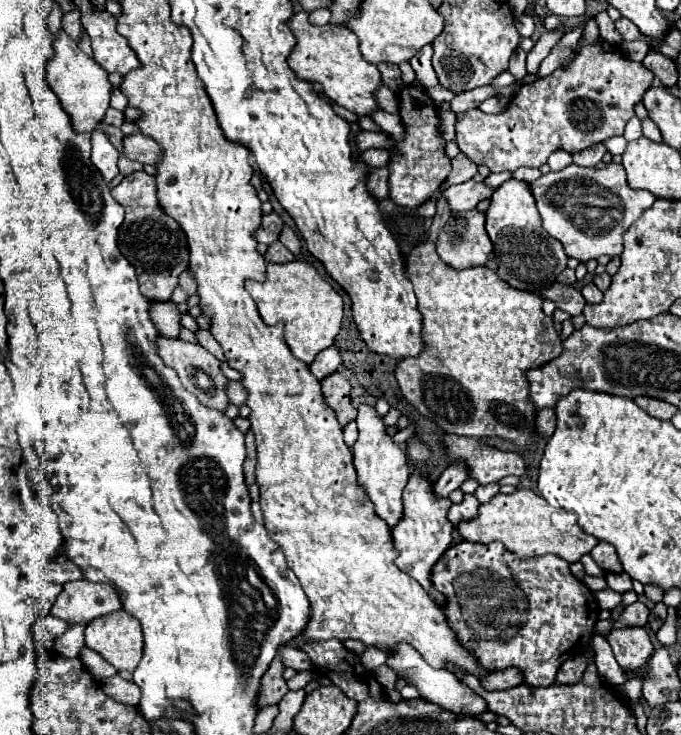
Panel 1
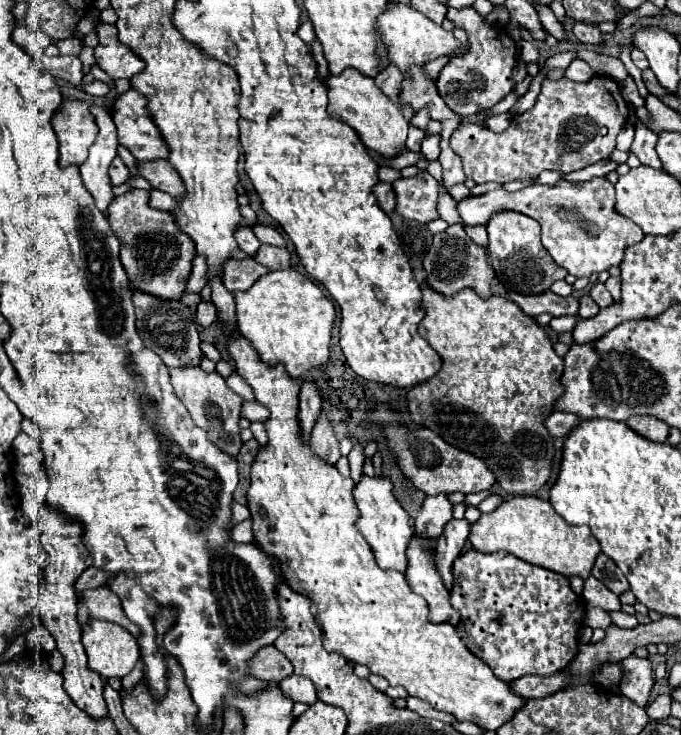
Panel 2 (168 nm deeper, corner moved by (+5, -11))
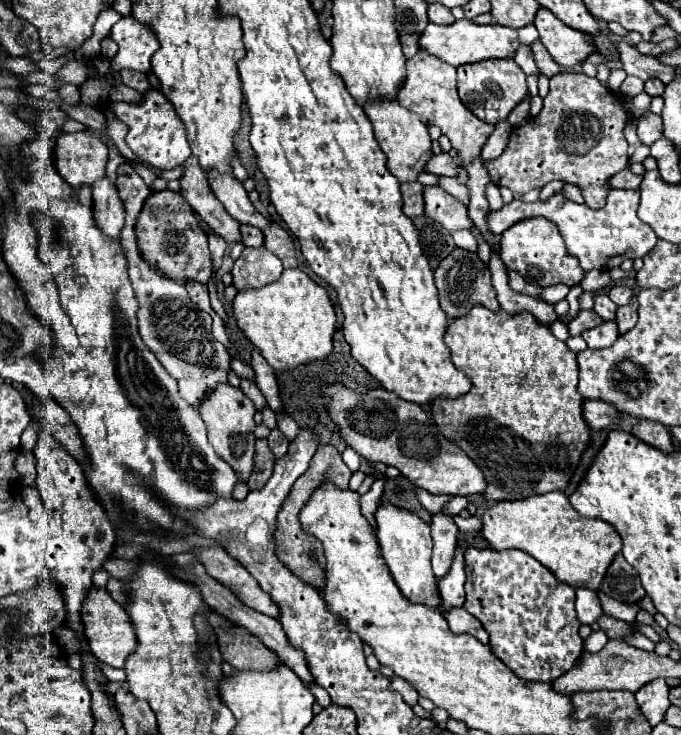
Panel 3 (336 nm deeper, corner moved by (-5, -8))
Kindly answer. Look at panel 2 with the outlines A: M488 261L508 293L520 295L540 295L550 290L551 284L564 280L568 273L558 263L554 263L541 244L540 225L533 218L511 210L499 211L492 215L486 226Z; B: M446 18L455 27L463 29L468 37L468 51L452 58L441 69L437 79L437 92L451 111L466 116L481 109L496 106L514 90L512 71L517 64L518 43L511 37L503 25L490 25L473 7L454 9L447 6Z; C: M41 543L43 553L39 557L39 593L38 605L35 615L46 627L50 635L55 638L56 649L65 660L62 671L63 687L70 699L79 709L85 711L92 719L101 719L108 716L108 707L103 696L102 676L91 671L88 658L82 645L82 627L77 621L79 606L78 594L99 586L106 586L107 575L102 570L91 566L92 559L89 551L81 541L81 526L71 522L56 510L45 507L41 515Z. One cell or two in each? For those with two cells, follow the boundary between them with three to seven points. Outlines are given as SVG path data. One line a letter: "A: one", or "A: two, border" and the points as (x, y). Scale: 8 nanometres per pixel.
A: one
B: one
C: two, border (90, 566), (73, 583), (72, 586), (77, 594)

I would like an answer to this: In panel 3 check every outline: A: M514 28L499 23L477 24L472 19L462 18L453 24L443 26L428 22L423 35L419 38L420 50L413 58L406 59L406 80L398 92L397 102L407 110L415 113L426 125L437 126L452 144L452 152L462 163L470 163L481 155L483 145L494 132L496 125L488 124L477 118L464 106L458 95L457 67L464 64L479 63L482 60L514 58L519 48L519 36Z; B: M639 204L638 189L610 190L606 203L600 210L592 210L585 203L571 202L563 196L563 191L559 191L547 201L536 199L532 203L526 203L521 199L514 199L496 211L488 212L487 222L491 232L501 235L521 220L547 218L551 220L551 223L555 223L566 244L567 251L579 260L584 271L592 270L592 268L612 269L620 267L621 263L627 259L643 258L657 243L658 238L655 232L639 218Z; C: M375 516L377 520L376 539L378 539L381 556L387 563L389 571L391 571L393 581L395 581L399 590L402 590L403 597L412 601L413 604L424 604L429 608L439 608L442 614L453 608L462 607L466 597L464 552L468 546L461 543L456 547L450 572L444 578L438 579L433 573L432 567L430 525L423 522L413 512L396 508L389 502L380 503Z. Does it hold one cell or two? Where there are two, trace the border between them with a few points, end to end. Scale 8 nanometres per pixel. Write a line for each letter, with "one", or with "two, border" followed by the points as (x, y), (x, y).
A: two, border (420, 49), (422, 48), (456, 67)
B: one
C: two, border (438, 579), (437, 589), (441, 600), (439, 608)

